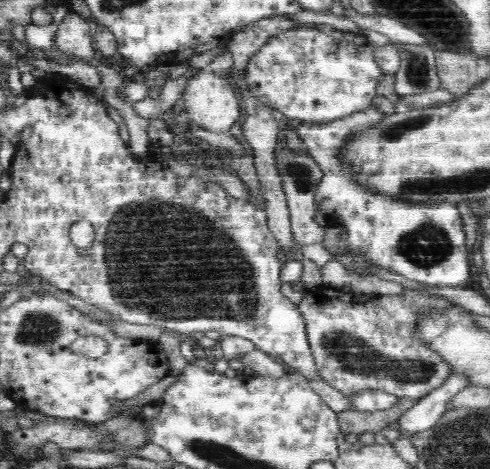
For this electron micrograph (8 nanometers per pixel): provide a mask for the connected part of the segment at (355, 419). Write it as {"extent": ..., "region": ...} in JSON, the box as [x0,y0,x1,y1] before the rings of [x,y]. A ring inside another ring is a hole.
{"extent":[337,397,417,435],"region":[[[402,397],[392,409],[380,413],[360,413],[346,410],[338,413],[337,422],[344,435],[361,433],[377,433],[388,427],[391,423],[398,422],[404,413],[408,413],[412,406],[417,404],[416,399]]]}

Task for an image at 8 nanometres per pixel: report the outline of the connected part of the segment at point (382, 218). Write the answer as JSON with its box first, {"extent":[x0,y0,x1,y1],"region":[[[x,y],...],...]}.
{"extent":[295,104,470,286],"region":[[[371,104],[364,111],[344,115],[342,118],[330,122],[309,123],[302,122],[295,131],[302,140],[307,152],[314,157],[314,161],[322,169],[322,178],[315,193],[315,207],[326,214],[328,218],[338,216],[338,224],[342,224],[348,232],[347,250],[358,256],[367,258],[377,266],[386,268],[390,272],[402,274],[410,280],[422,282],[431,286],[465,286],[470,278],[470,260],[466,249],[466,234],[460,212],[456,205],[450,202],[438,204],[412,203],[395,200],[392,196],[371,192],[368,185],[360,185],[356,175],[352,175],[352,165],[344,159],[346,142],[362,130],[368,130],[384,120],[385,114],[378,111]]]}

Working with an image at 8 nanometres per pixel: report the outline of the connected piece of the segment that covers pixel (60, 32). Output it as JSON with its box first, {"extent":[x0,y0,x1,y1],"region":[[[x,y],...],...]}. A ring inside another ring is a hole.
{"extent":[55,12,95,62],"region":[[[68,12],[63,23],[58,25],[55,34],[55,50],[67,56],[80,57],[84,62],[94,58],[95,50],[90,38],[90,26],[79,17],[78,13]]]}

